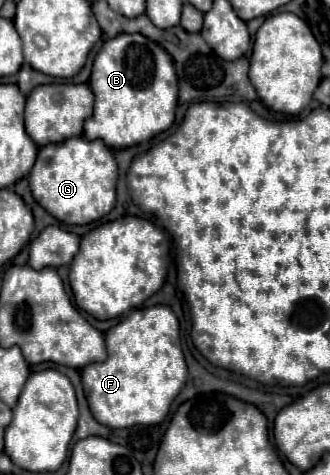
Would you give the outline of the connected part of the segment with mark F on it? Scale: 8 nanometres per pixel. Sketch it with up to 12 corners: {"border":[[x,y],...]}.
{"border":[[169,306],[105,332],[81,370],[109,428],[161,424],[187,382]]}

